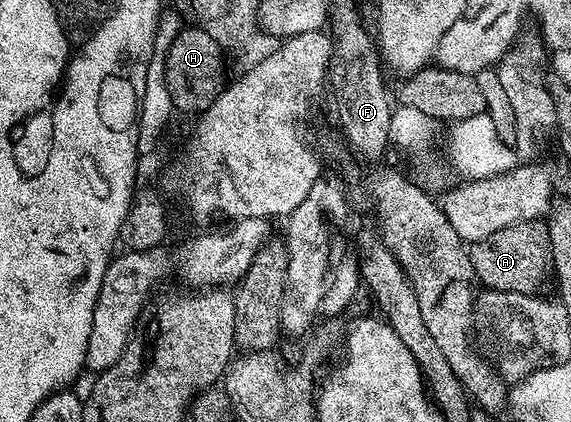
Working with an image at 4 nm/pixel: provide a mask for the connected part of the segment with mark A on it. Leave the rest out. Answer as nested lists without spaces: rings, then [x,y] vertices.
[[[543,221],[519,222],[510,224],[510,228],[502,228],[482,240],[471,243],[468,251],[472,261],[473,275],[478,279],[481,287],[489,290],[516,290],[520,294],[536,292],[544,282],[544,277],[550,274],[550,247],[548,232]]]

